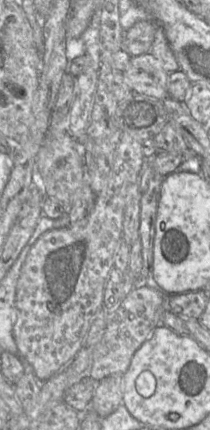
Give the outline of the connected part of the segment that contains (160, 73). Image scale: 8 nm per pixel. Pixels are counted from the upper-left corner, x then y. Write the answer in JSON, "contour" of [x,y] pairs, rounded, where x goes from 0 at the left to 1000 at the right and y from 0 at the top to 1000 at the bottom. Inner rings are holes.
{"contour":[[[690,123],[657,130],[629,130],[610,156],[581,167],[590,186],[638,216],[667,216],[695,223],[776,233],[800,226],[795,214],[795,167],[762,142],[719,123]]]}

